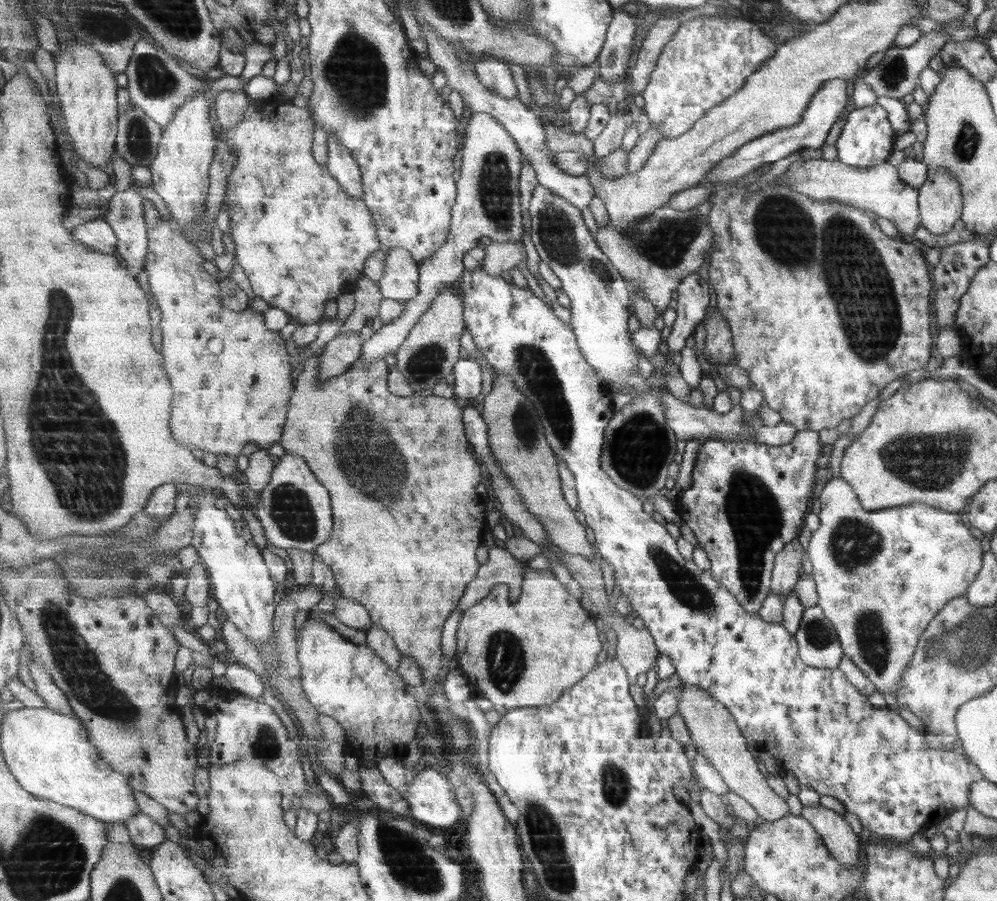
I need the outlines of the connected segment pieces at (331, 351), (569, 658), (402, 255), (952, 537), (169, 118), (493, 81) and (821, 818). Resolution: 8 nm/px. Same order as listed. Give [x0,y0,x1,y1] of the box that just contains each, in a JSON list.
[[320,331,364,378],[455,566,601,715],[379,248,420,303],[805,477,981,734],[125,39,207,128],[474,56,519,98],[798,804,862,869]]

